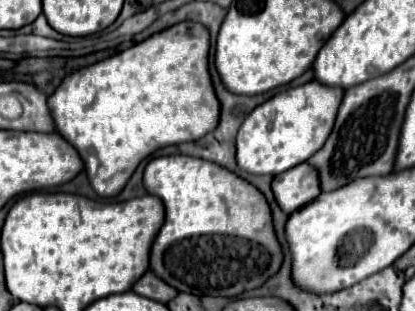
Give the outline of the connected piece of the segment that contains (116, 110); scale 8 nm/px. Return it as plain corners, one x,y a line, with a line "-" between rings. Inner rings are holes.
183,21
149,39
109,57
95,65
83,67
67,75
61,85
47,97
51,119
57,133
65,137
83,157
91,187
101,197
115,197
123,191
125,183
137,169
137,165
153,151
179,145
185,141
197,141
205,133
217,127
219,101
215,97
209,69
209,33
201,23

